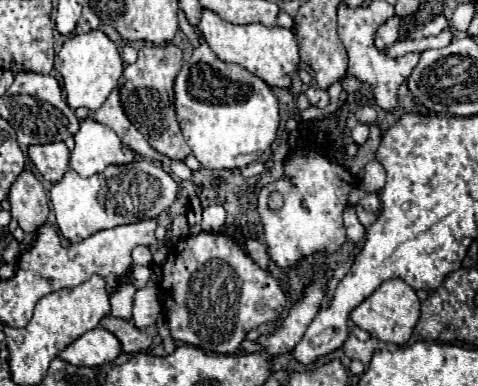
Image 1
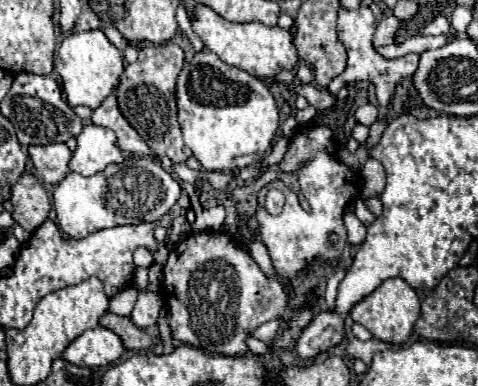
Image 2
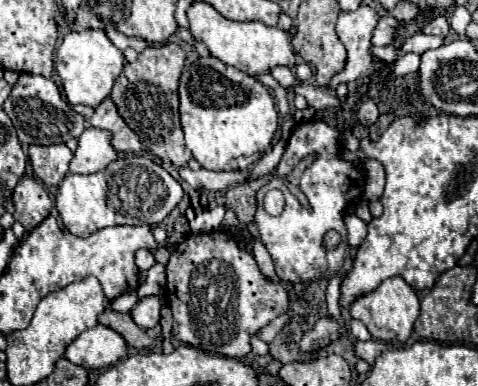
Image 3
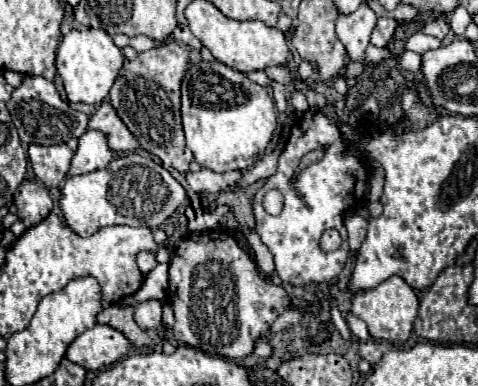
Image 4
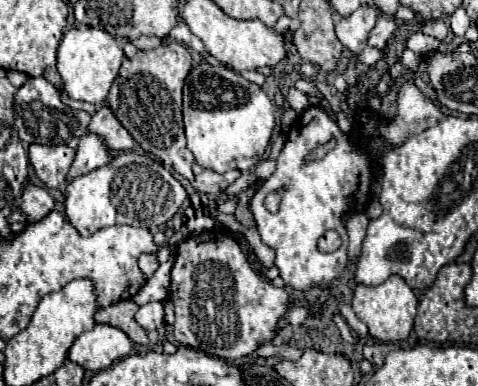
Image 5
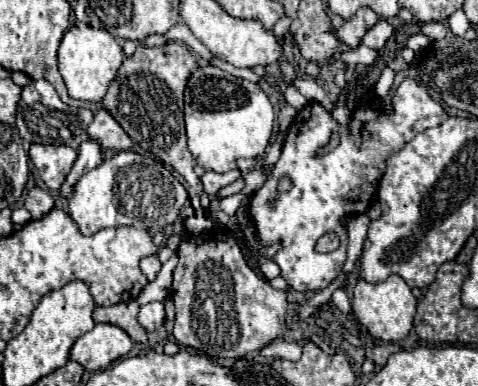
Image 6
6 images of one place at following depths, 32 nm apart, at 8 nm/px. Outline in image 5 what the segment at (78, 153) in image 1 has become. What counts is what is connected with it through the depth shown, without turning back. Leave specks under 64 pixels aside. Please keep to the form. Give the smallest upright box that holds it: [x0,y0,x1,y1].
[66,134,110,182]

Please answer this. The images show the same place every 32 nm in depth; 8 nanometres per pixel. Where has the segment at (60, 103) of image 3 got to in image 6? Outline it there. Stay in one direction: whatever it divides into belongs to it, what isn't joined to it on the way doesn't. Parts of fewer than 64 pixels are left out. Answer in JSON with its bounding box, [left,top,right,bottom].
[16,80,94,144]

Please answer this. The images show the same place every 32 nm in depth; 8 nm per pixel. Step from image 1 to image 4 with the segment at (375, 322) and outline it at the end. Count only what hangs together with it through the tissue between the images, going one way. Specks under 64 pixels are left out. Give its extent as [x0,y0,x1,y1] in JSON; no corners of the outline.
[352,276,418,344]

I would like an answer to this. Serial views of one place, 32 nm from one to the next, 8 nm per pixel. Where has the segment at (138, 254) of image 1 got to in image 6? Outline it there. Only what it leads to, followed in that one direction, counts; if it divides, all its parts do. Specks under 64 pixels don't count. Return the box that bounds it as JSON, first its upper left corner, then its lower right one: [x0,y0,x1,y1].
[140,254,162,280]

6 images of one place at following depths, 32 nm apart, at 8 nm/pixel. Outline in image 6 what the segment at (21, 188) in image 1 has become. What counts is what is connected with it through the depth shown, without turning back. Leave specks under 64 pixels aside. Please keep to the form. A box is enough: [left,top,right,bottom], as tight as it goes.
[24,188,54,220]

